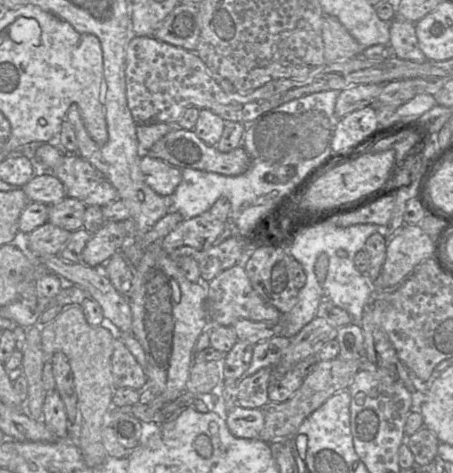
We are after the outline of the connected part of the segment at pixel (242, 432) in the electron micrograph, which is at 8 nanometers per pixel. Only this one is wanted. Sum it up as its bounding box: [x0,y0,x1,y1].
[226,406,264,439]

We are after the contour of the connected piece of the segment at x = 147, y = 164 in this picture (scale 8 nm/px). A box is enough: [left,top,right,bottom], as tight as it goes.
[140,154,182,197]

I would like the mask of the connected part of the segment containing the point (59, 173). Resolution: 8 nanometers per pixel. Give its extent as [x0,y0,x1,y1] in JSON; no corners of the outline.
[53,154,119,207]

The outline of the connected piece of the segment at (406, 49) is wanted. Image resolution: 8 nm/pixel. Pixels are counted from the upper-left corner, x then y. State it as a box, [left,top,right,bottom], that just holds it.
[389,16,427,63]

